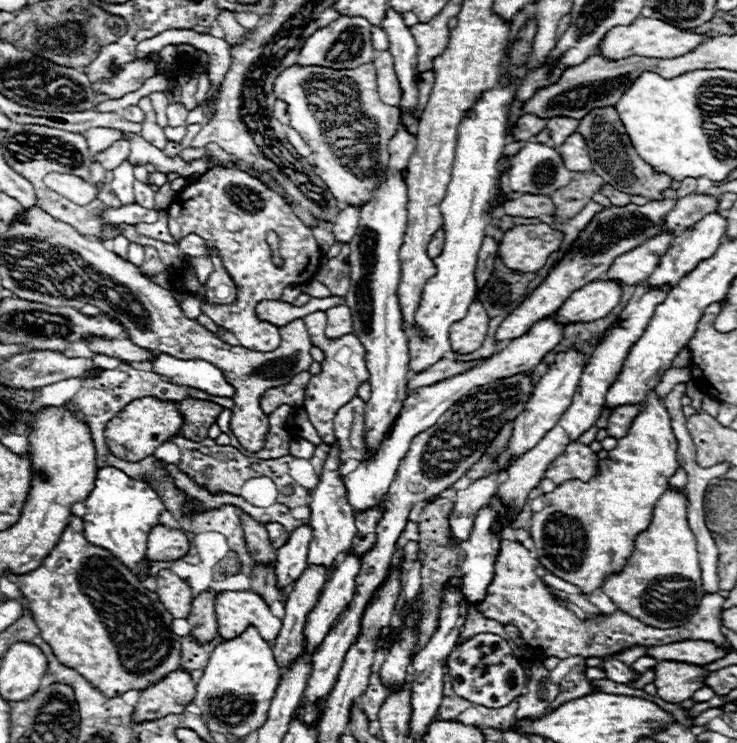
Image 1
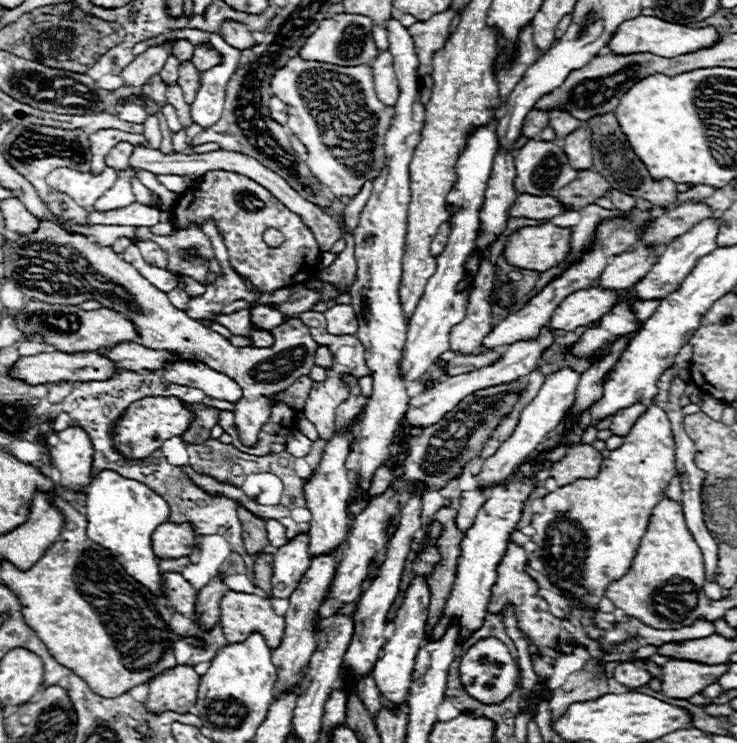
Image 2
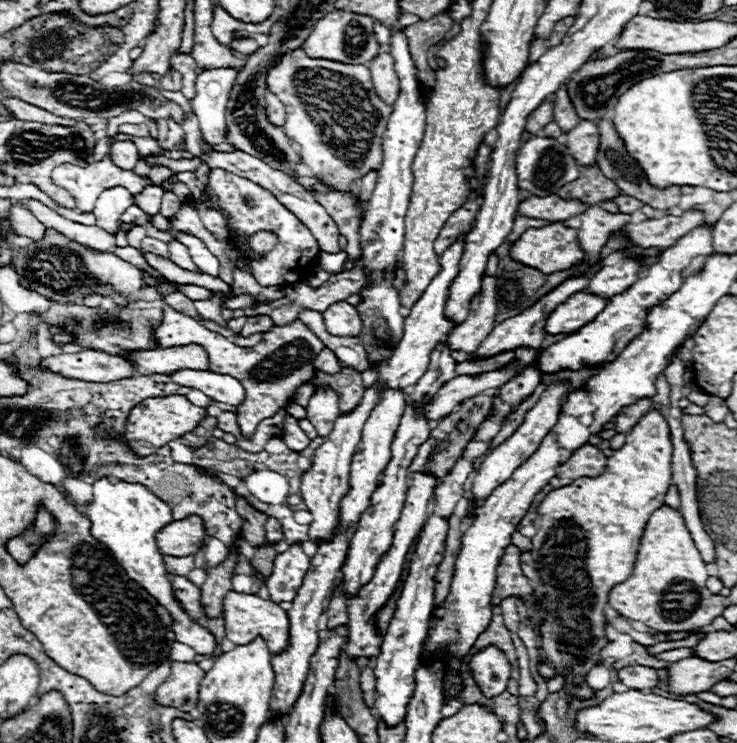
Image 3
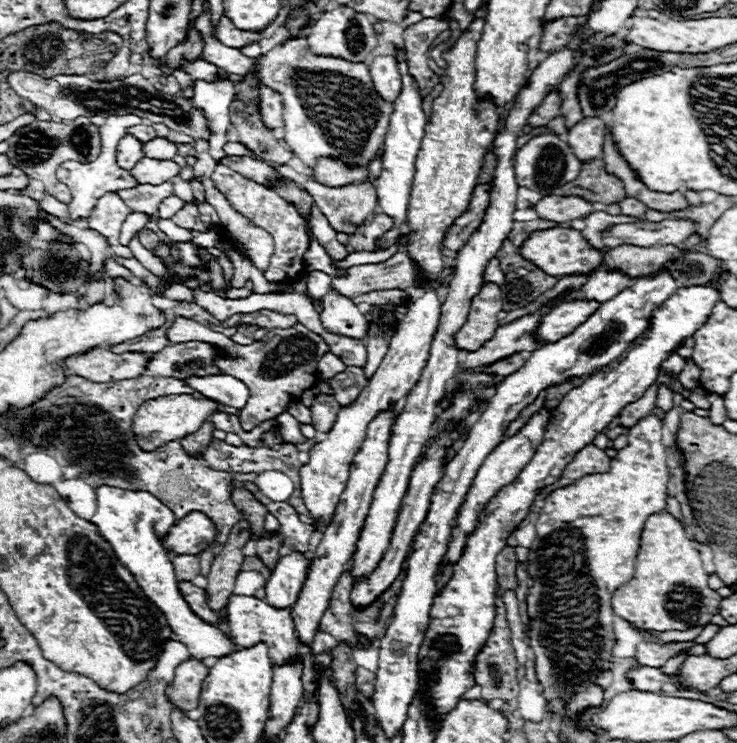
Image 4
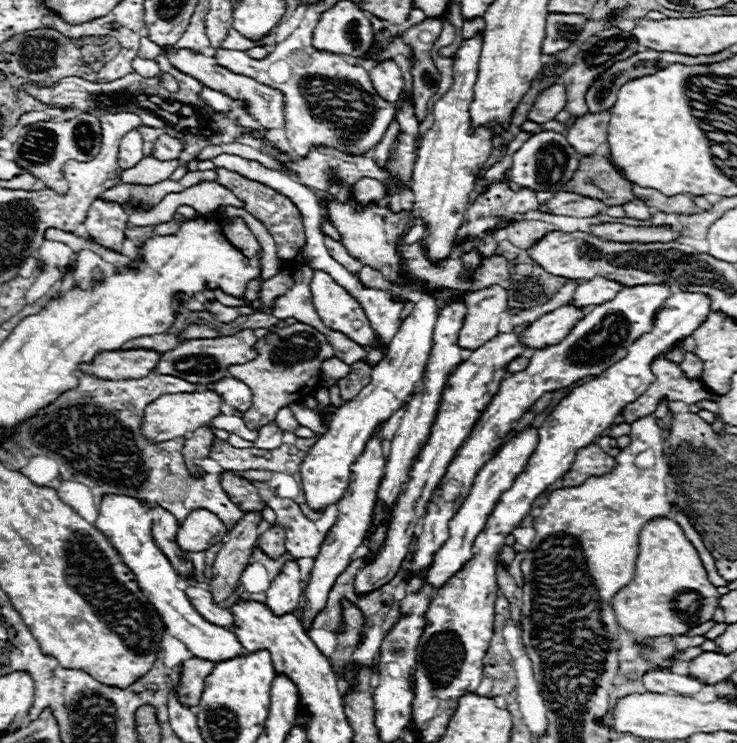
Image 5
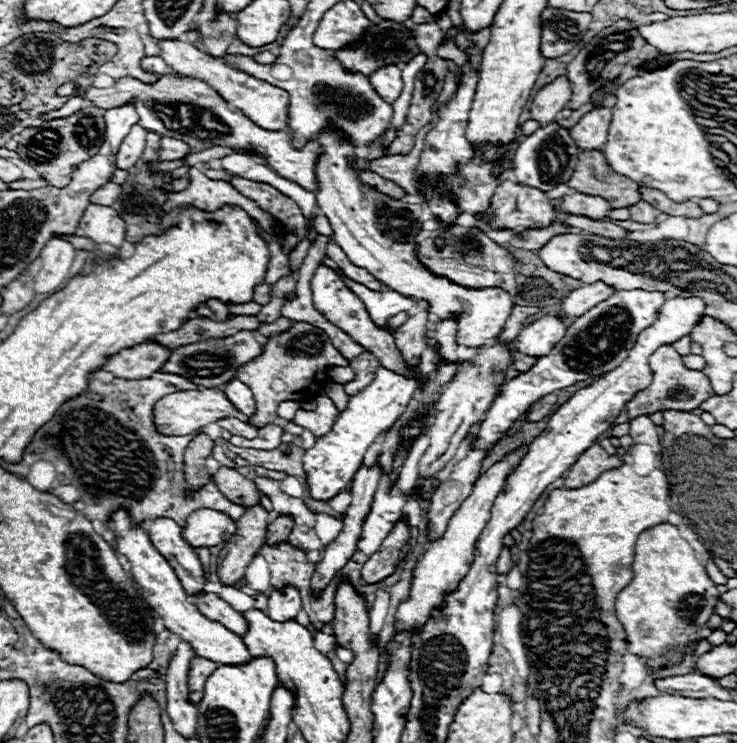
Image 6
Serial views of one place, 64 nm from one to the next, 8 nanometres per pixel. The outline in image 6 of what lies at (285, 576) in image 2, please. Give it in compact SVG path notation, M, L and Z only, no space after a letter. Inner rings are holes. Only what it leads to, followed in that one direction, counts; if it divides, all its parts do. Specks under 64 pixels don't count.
M288 586L282 590L272 590L268 594L268 616L278 622L296 620L298 612L302 610L300 594L296 588Z

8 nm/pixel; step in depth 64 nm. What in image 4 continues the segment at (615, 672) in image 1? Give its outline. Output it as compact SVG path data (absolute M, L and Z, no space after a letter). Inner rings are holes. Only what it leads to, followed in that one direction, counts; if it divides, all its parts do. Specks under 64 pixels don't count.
M640 666L632 670L628 678L634 682L638 690L644 690L644 692L662 692L664 684L672 684L680 688L680 682L676 676L668 676L660 672L660 668L650 668L650 666Z

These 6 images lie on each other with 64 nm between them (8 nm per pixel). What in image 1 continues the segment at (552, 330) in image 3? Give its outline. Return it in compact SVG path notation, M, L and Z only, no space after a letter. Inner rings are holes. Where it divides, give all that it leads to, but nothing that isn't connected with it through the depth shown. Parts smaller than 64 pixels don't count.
M596 280L570 294L556 312L556 320L564 326L574 322L594 322L606 318L620 302L622 286L610 280Z

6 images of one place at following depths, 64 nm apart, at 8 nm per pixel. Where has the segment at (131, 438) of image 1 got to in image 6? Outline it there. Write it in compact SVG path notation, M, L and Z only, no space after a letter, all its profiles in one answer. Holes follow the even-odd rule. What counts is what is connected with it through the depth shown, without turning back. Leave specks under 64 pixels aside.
M202 388L202 390L186 390L186 392L174 392L158 402L154 408L154 420L162 434L170 436L186 436L192 434L206 424L218 422L222 418L232 418L236 412L234 404L226 398L224 388Z

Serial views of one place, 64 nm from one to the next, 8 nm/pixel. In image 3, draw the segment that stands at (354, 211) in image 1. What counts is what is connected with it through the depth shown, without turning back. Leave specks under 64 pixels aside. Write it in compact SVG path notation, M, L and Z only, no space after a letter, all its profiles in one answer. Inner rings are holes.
M372 170L372 172L368 172L364 178L360 178L360 180L354 184L354 190L358 190L358 196L360 196L362 200L368 200L368 196L372 194L374 184L376 184L376 176L378 176L378 172Z

